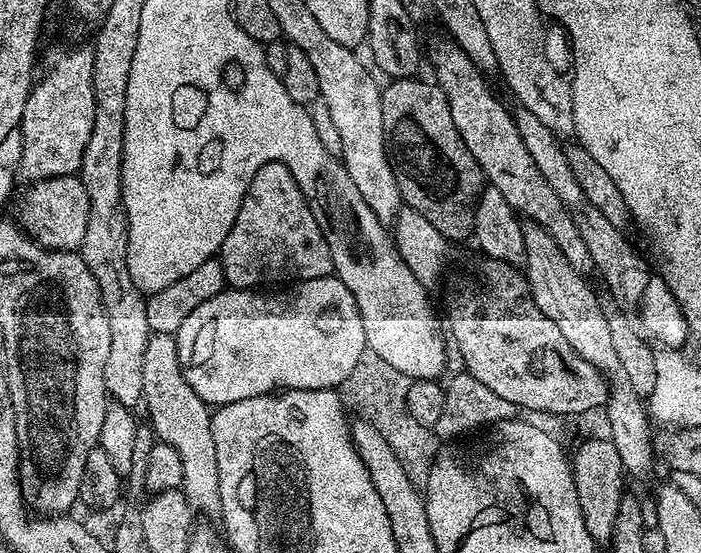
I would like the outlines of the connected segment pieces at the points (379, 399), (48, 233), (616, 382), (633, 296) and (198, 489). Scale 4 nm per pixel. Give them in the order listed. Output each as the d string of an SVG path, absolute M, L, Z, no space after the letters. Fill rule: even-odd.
M367 348L351 371L350 377L344 381L342 388L347 401L349 398L356 408L356 414L370 422L378 434L386 440L406 470L410 484L423 494L429 485L430 470L442 447L442 442L433 427L422 426L410 418L405 404L406 394L409 393L412 382L408 375L396 370L394 366Z
M79 175L51 176L33 181L28 188L18 206L20 226L50 252L76 252L82 246L82 238L86 238L86 222L90 222L90 198L86 198L86 186L82 186Z
M531 222L525 223L522 229L522 268L528 278L528 287L532 289L534 302L538 310L542 310L542 314L546 314L546 318L550 318L550 322L554 322L554 326L562 330L566 342L570 342L573 350L582 358L586 358L586 362L590 362L590 366L597 368L603 376L608 384L606 413L608 412L608 428L612 431L610 439L618 448L625 473L629 477L644 476L652 468L652 434L648 426L650 417L645 401L638 394L634 394L626 373L622 370L620 359L614 351L610 339L612 324L604 317L591 286L584 281L587 279L576 272L574 266L570 266L566 254L562 254L558 242L554 242L550 233L539 224Z
M520 108L515 113L515 117L520 137L526 142L526 150L530 150L530 158L534 158L534 166L538 166L538 170L542 170L546 182L559 195L559 200L571 214L571 220L578 230L579 237L590 251L595 271L602 276L616 301L632 304L632 306L637 305L650 277L650 271L647 270L645 262L636 254L624 236L626 234L620 228L611 225L603 217L603 213L599 213L599 209L595 209L587 201L586 194L582 192L578 180L574 178L574 172L570 170L570 164L566 162L565 147L558 141L557 136L546 126L542 126L542 122L538 122L538 118L534 118L534 114L530 114L530 110Z
M149 335L146 354L142 358L143 403L148 404L150 425L155 439L161 444L174 446L178 458L182 458L182 482L180 488L189 509L197 508L204 516L220 516L220 491L218 490L218 454L214 450L212 412L198 394L186 382L182 366L178 362L178 346L175 335Z

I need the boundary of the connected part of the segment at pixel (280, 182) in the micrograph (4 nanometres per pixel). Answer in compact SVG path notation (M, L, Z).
M267 164L254 174L246 198L242 198L238 218L234 218L234 226L230 226L226 242L222 242L218 259L224 271L225 285L232 290L256 290L264 286L260 284L276 284L279 280L313 280L331 276L334 272L330 246L326 246L324 232L318 226L312 205L302 194L292 171L284 164Z

